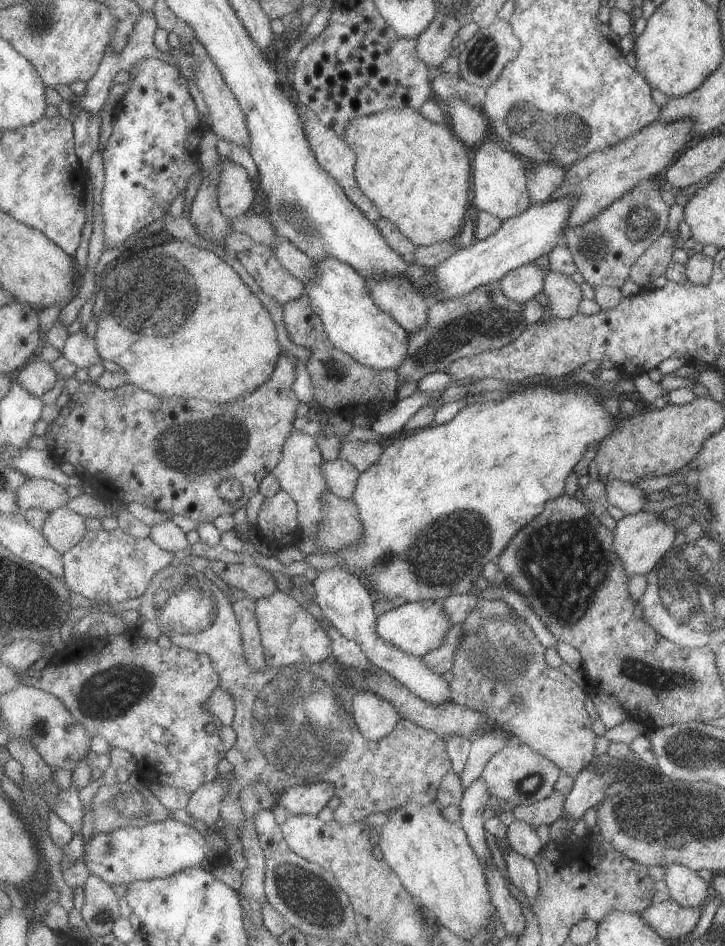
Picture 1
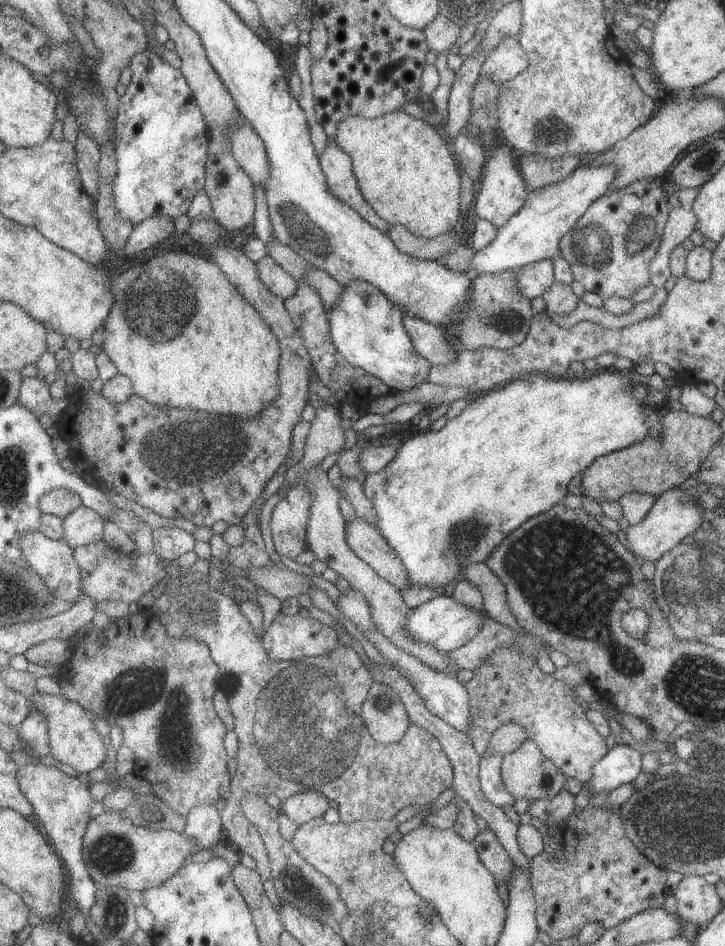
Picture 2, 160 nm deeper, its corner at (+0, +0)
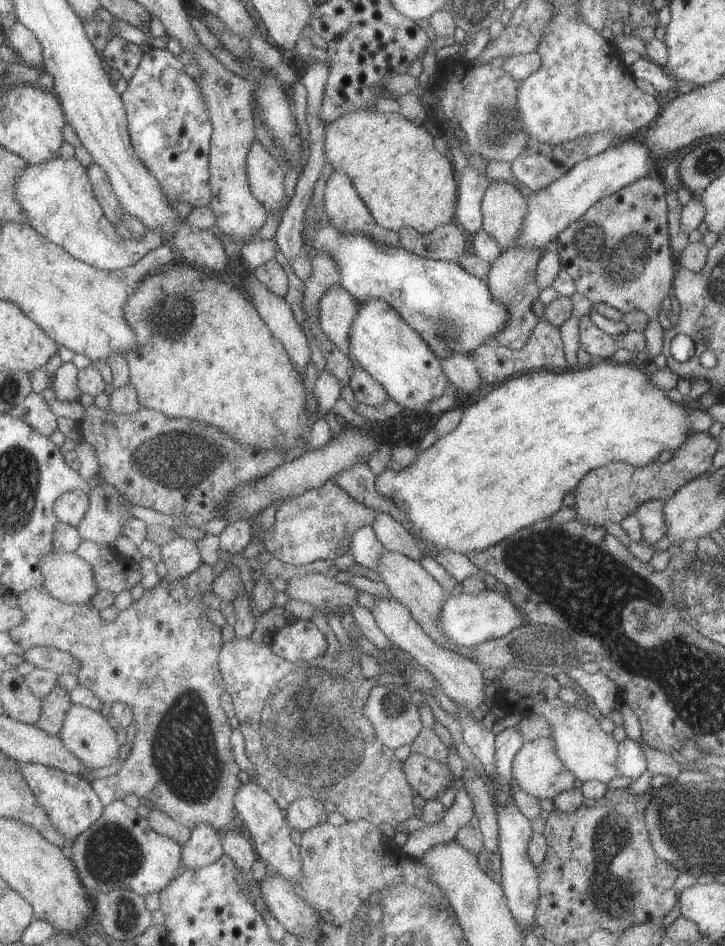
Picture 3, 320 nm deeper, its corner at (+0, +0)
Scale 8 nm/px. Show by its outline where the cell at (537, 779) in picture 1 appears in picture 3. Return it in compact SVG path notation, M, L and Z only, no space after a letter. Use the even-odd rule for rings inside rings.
M540 737L524 743L514 757L512 770L514 781L522 787L522 790L539 799L553 799L564 791L574 789L574 782L577 779L560 760L552 737Z

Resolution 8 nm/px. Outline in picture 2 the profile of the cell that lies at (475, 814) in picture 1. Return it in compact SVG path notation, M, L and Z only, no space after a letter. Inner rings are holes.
M488 753L481 757L479 762L479 781L482 792L496 802L505 802L510 806L514 804L515 798L505 785L501 775L501 764L503 756L500 753Z

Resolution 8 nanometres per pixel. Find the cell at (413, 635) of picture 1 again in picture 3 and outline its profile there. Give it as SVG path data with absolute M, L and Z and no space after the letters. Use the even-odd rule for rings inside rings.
M486 589L477 595L452 593L441 610L441 627L444 634L457 645L475 647L492 639L510 634L515 628L528 625L523 612L513 603L509 595Z

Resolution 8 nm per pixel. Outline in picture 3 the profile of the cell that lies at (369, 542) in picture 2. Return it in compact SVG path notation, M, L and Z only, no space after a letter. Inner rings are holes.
M385 550L377 570L381 580L389 588L392 598L408 608L411 615L418 621L419 626L439 647L458 653L471 661L475 658L473 655L474 649L457 645L444 634L441 627L441 610L451 594L447 593L432 575L420 565L420 561Z

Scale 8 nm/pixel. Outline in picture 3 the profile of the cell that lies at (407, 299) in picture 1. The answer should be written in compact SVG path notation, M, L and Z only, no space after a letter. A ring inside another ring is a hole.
M453 354L440 360L453 389L457 389L461 397L468 397L480 388L481 376L470 356Z

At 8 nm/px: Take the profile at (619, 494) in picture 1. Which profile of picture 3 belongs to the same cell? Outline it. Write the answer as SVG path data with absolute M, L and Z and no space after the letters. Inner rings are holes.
M654 499L642 503L634 514L641 522L643 537L648 543L655 544L667 534L664 507L664 501Z

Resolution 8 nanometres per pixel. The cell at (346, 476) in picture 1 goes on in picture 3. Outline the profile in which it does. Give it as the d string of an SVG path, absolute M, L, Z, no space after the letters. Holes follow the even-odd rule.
M376 511L374 522L371 524L377 539L388 550L403 554L408 558L420 561L425 556L423 544L406 530L393 516Z

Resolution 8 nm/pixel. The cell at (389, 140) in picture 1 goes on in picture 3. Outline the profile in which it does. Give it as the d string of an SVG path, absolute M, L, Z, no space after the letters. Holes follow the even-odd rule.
M362 109L360 111L352 111L339 116L338 119L331 123L325 124L324 139L325 161L332 164L334 171L342 171L352 181L358 196L364 201L368 210L372 213L373 219L385 229L399 231L402 227L412 227L422 234L432 232L438 225L445 225L455 222L455 210L457 201L458 174L450 156L444 156L438 153L434 148L433 135L423 125L416 126L407 118L404 118L399 112L383 113L380 111L368 111Z

